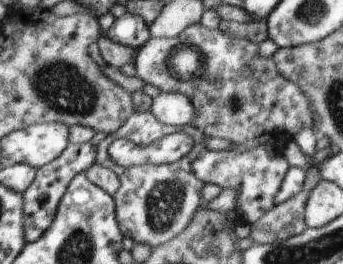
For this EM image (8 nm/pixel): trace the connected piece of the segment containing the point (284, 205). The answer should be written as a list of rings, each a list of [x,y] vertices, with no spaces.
[[[318,164],[306,171],[305,183],[302,191],[298,191],[292,199],[275,204],[251,224],[251,237],[256,244],[273,244],[282,242],[296,235],[300,235],[307,228],[304,221],[306,195],[322,181],[322,175],[318,171]]]

